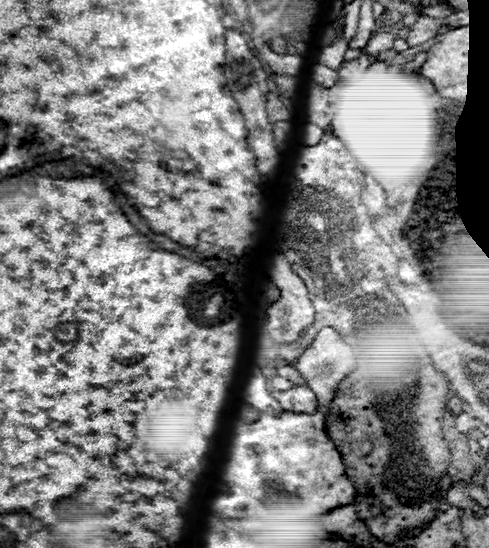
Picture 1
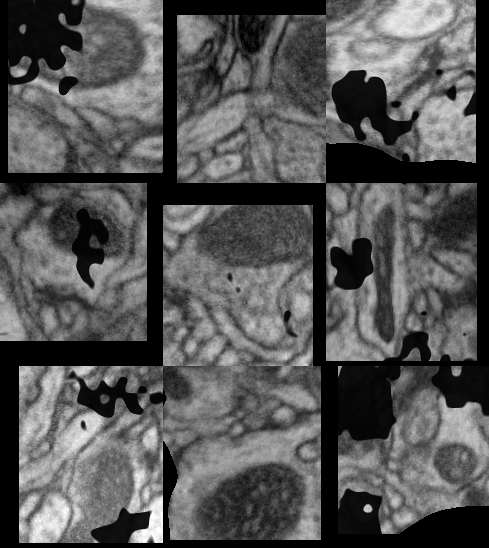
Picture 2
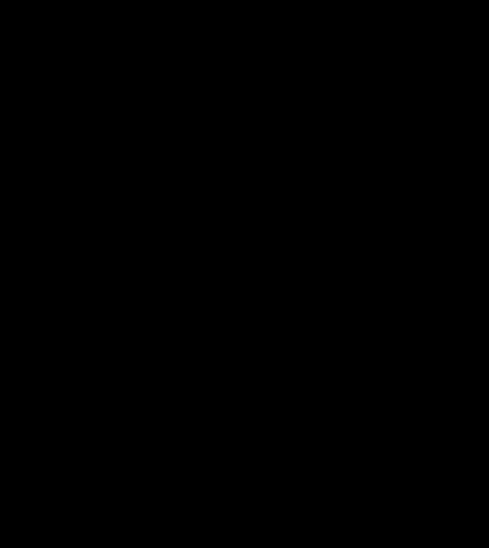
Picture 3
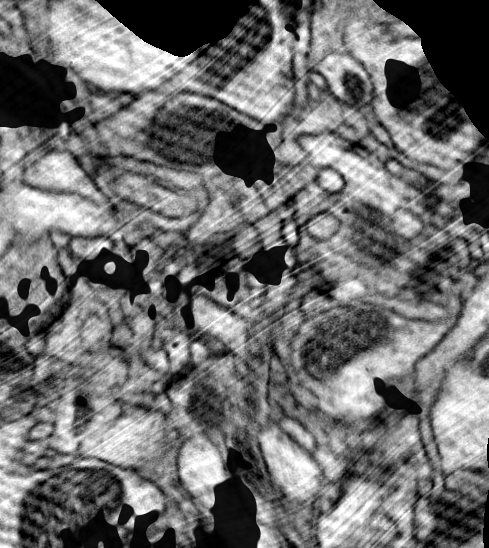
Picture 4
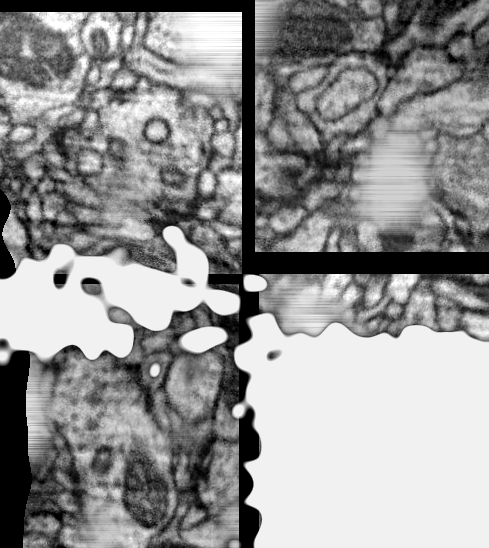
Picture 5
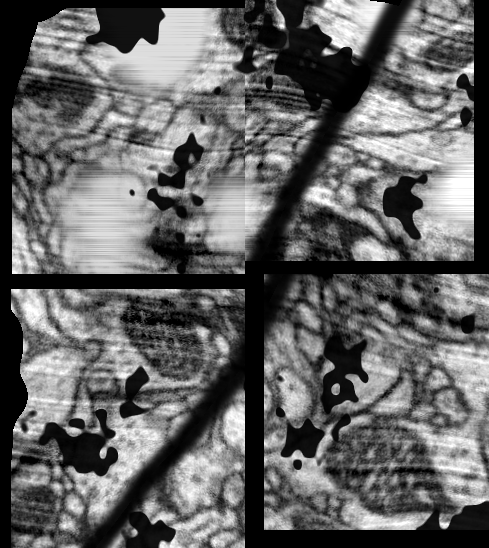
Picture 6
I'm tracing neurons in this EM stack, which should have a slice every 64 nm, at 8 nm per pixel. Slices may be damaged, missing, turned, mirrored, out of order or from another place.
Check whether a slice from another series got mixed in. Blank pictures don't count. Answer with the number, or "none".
1

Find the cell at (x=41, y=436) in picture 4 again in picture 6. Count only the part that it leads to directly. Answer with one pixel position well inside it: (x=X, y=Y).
(x=437, y=379)

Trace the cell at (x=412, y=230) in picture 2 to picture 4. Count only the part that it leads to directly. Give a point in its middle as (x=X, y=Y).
(x=57, y=370)

